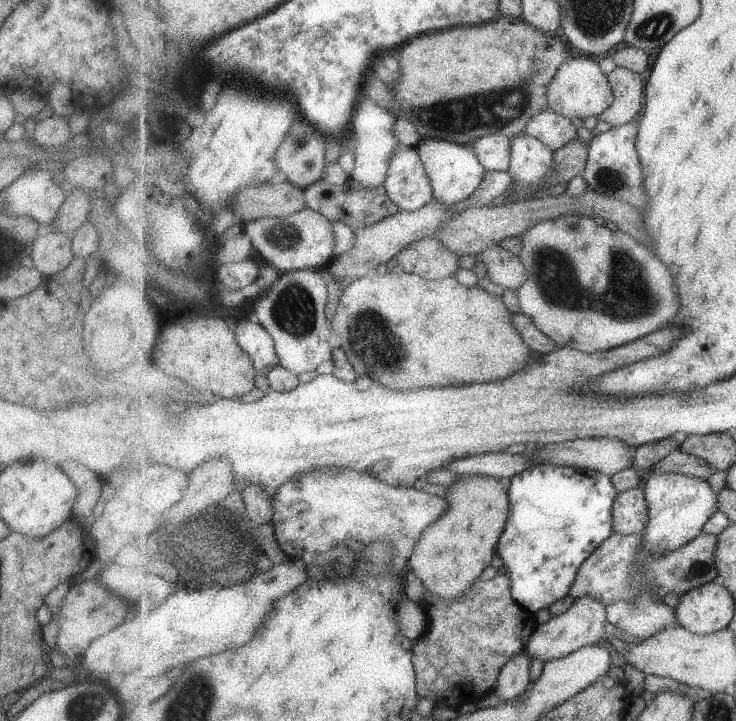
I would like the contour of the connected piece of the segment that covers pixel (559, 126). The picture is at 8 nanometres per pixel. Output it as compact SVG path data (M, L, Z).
M547 106L543 112L539 112L529 120L525 134L538 138L557 152L576 139L578 129L573 126L571 118L553 112L553 109Z

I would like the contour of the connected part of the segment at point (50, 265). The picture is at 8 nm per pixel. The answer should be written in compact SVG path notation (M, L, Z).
M42 230L35 238L28 256L33 262L32 267L44 278L59 273L74 258L70 248L70 235Z

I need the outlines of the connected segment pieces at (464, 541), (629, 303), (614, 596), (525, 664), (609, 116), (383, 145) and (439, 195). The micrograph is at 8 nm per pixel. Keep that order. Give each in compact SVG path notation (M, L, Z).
M469 474L460 476L455 484L448 486L444 497L449 500L447 506L449 510L437 518L437 522L429 524L421 532L421 538L414 548L413 556L409 559L408 568L420 578L424 588L437 596L442 596L445 600L460 599L469 588L481 578L481 574L493 564L493 556L497 554L496 547L500 542L501 534L507 526L509 509L512 507L509 496L509 489L499 482L501 478L497 476L487 476L487 474Z
M563 215L555 220L545 220L525 230L521 240L523 250L520 258L527 272L525 284L516 290L521 312L530 316L559 347L571 347L591 354L605 352L655 332L679 312L675 280L669 268L631 235L599 225L595 218Z
M613 533L611 538L605 540L603 544L587 560L581 567L580 575L577 576L577 582L571 586L569 590L570 596L574 599L583 598L583 596L597 596L597 600L601 600L601 604L611 606L617 600L635 600L637 594L643 590L643 586L647 588L657 588L657 596L661 596L661 600L676 592L681 597L685 592L699 588L703 584L719 580L720 569L717 568L717 544L720 543L718 535L701 533L695 540L691 540L689 544L685 544L683 548L679 548L677 552L669 552L665 556L657 554L653 560L643 558L645 552L645 540L642 533L633 533L627 536Z
M529 652L517 653L504 666L500 672L500 679L497 681L495 692L504 701L519 698L529 687L529 666L531 666L531 656Z
M616 66L608 77L613 87L613 106L598 118L609 122L612 127L623 126L643 111L646 84L641 74L619 66Z
M365 94L361 96L361 102L357 104L356 115L353 116L352 126L355 134L359 136L359 146L357 146L356 165L351 178L357 180L367 188L377 188L383 186L389 174L389 162L391 156L395 156L395 148L401 147L399 138L395 136L395 122L397 118L387 112L385 108L381 108L377 102L373 102Z
M422 137L417 144L419 156L423 160L427 174L432 180L435 199L443 204L464 205L479 188L483 179L484 165L477 155L469 152L466 144L454 143L445 139Z

